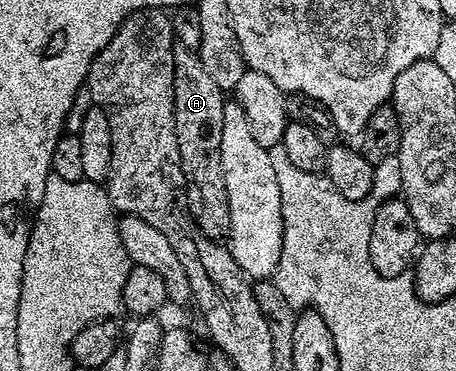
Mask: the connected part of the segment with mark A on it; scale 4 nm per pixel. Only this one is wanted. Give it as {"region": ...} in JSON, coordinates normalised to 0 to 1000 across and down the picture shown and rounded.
{"region":[[[388,127],[382,137],[382,329],[395,445],[404,461],[404,544],[447,636],[480,650],[504,620],[504,555],[496,534],[496,480],[487,469],[487,318],[496,248],[461,213],[428,140]]]}

